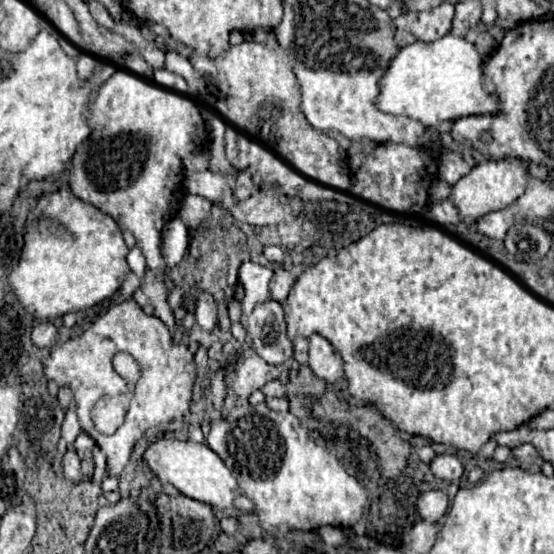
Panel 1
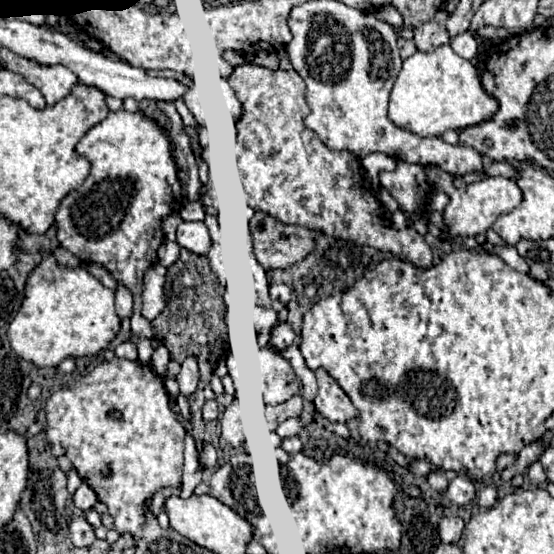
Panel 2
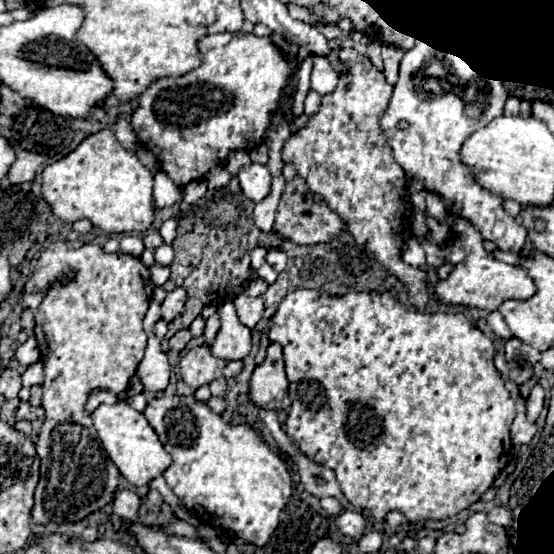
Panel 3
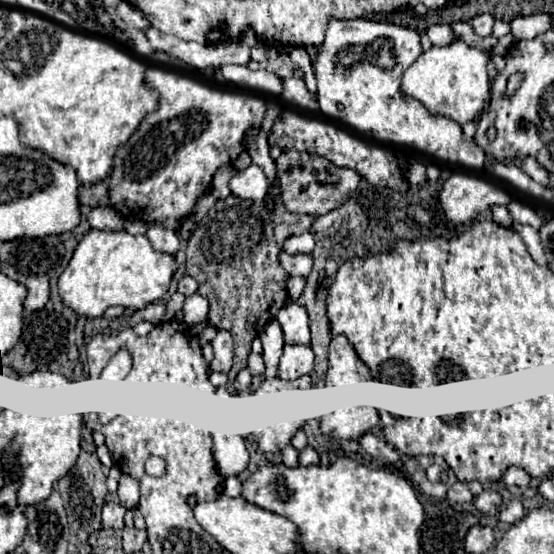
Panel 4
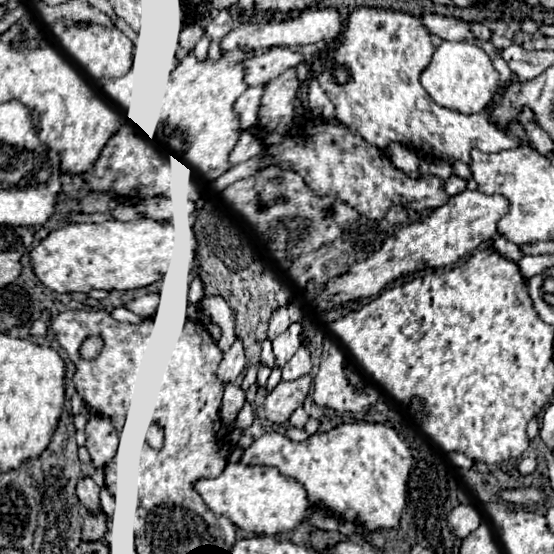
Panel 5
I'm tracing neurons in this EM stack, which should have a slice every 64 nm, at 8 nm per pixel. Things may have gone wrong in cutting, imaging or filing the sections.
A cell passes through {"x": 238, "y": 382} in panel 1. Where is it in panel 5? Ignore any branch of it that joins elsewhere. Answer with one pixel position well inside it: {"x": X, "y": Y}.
{"x": 285, "y": 398}

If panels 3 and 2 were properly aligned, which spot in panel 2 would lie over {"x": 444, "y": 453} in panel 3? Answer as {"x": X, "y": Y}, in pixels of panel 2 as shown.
{"x": 515, "y": 382}

